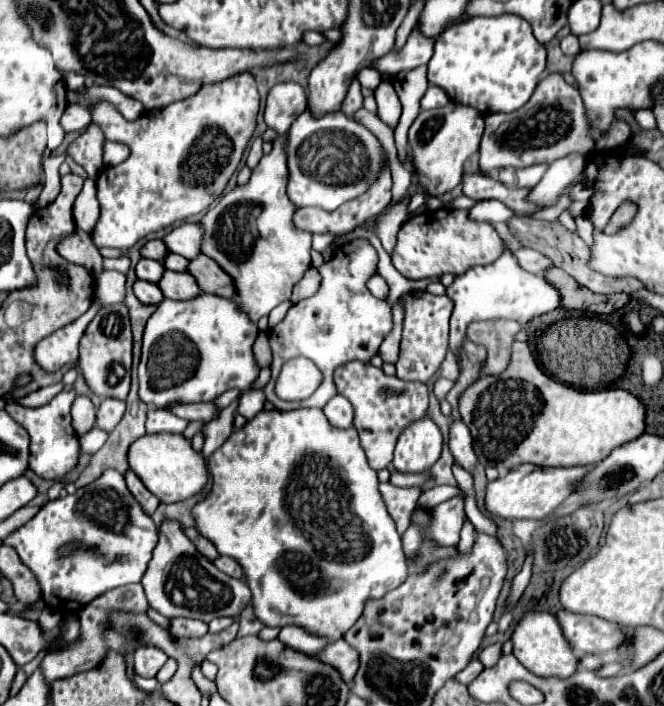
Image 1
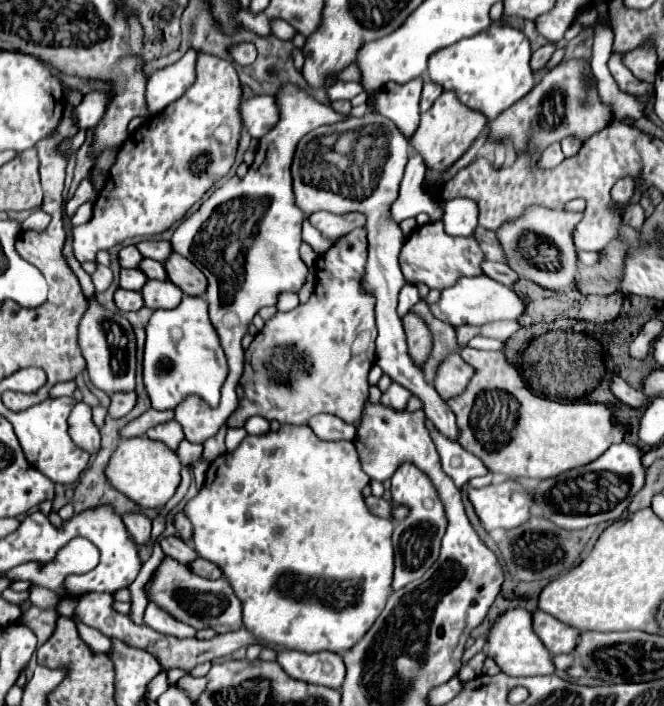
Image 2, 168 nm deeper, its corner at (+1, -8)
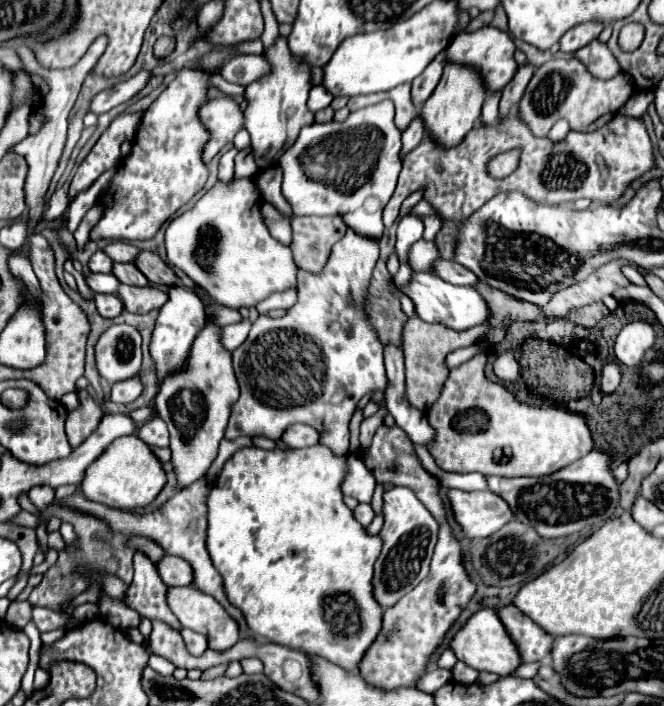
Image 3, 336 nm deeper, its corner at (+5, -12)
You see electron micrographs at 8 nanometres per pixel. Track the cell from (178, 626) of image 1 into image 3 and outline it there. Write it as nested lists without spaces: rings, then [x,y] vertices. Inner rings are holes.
[[[142,552],[134,554],[134,580],[130,582],[122,604],[140,612],[144,618],[162,620],[168,626],[180,630],[180,622],[166,604],[168,586],[160,580],[156,564],[150,562]]]

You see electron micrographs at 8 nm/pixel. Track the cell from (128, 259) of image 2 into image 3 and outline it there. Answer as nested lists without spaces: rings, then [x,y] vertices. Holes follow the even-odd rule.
[[[98,250],[90,256],[88,268],[90,268],[90,272],[110,272],[112,270],[112,260],[104,252]]]

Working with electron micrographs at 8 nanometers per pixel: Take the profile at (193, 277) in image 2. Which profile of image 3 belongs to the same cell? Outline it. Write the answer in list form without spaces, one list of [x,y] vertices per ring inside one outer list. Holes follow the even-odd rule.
[[[140,252],[140,256],[136,256],[136,260],[134,260],[134,266],[140,268],[140,272],[156,286],[178,284],[178,278],[174,276],[174,272],[154,252]]]

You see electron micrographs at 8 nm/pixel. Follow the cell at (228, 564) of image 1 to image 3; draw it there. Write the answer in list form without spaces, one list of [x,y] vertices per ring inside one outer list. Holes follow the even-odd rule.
[[[166,554],[156,562],[156,570],[166,586],[190,586],[192,584],[192,568],[178,556]]]

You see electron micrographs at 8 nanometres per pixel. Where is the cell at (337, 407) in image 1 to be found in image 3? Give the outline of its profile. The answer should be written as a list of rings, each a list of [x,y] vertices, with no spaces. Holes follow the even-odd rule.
[[[294,424],[288,430],[284,430],[284,436],[280,436],[280,440],[288,448],[308,448],[308,446],[314,446],[318,438],[320,438],[318,432],[306,424]]]

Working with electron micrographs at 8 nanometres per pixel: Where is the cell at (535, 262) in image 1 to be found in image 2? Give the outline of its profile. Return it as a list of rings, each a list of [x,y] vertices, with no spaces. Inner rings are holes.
[[[484,262],[484,264],[482,264],[482,270],[484,270],[484,274],[488,274],[490,278],[500,280],[500,282],[506,284],[506,286],[516,284],[516,278],[520,278],[520,276],[516,276],[516,272],[512,272],[512,268],[510,268],[508,264],[504,264],[504,262]]]

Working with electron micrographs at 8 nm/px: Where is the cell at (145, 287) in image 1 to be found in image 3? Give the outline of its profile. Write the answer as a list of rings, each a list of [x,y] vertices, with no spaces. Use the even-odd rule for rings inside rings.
[[[94,294],[94,302],[104,318],[116,318],[124,310],[120,298],[116,298],[114,294]]]

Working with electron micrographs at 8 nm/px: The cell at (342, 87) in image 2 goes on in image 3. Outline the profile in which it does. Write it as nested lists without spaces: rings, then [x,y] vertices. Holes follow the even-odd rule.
[[[314,86],[314,88],[310,90],[308,108],[310,108],[312,112],[318,112],[318,110],[326,108],[330,102],[332,102],[332,94],[330,94],[330,92],[326,92],[322,86]]]

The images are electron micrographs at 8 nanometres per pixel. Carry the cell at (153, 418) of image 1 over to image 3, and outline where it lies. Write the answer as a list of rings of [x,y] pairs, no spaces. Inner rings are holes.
[[[154,418],[154,420],[148,420],[138,430],[138,438],[144,440],[146,444],[150,444],[150,446],[162,446],[162,448],[166,448],[168,446],[168,428],[166,428],[164,420]]]

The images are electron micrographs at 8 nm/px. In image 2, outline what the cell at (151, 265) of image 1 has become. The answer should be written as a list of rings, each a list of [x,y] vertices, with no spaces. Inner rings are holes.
[[[124,268],[120,272],[120,286],[126,290],[136,290],[140,292],[140,288],[144,288],[144,284],[148,282],[148,278],[144,278],[144,272],[140,272],[140,268]]]

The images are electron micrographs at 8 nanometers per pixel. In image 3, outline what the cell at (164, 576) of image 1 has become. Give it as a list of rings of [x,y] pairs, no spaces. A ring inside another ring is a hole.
[[[192,586],[168,588],[168,606],[184,628],[190,628],[198,634],[204,634],[208,640],[208,648],[212,648],[216,652],[228,650],[228,648],[232,648],[232,644],[236,644],[236,640],[240,640],[240,630],[238,630],[236,620],[232,620],[228,616],[228,612],[212,596],[202,594]]]

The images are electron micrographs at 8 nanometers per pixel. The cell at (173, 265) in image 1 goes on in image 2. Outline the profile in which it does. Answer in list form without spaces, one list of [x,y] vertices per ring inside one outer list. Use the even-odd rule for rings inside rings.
[[[142,260],[140,264],[140,270],[148,276],[148,278],[154,278],[154,280],[168,280],[168,274],[164,272],[164,264],[162,262],[156,262],[156,260]]]

